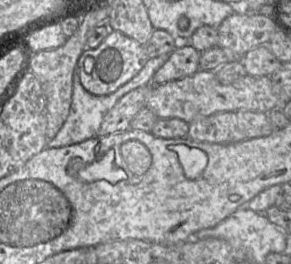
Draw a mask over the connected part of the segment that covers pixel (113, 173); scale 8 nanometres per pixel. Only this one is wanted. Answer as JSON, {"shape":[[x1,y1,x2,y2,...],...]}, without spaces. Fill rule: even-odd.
{"shape":[[110,149,105,155,96,161,82,167,80,158,73,158,68,164,68,173,77,175,83,182,91,183,97,180,107,180,112,184,127,180,126,172,115,165,115,152]]}

